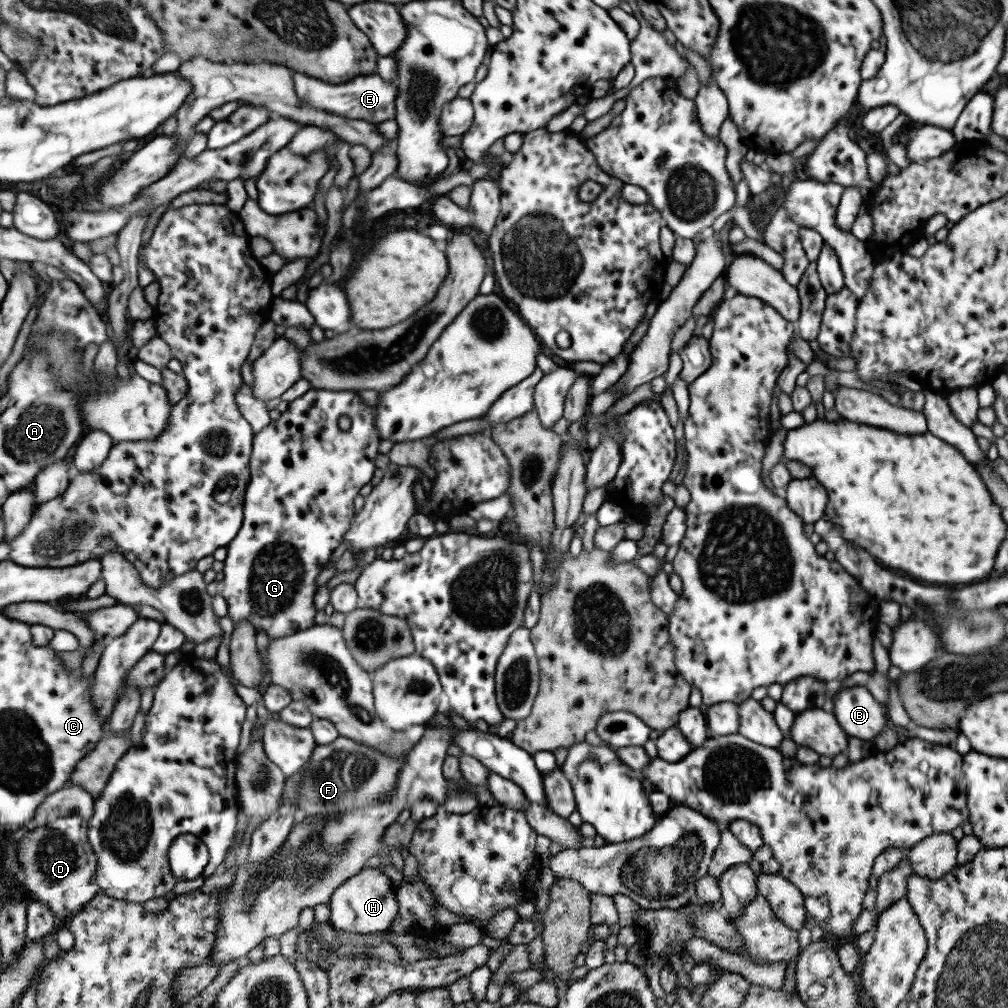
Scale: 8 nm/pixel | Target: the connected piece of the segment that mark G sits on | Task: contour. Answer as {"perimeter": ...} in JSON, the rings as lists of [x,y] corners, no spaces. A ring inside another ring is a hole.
{"perimeter":[[[310,388],[306,393],[288,403],[287,412],[269,426],[265,427],[261,432],[257,432],[254,438],[254,451],[250,462],[251,482],[248,483],[244,506],[244,521],[241,530],[237,536],[228,544],[228,556],[224,561],[223,579],[224,588],[222,596],[227,603],[227,612],[234,623],[242,623],[242,620],[249,620],[253,623],[256,630],[263,630],[266,636],[271,639],[283,639],[288,636],[295,635],[296,632],[314,627],[315,625],[315,592],[317,592],[317,584],[315,578],[319,576],[321,566],[326,565],[329,561],[329,552],[333,552],[339,544],[341,544],[341,536],[345,536],[345,532],[349,530],[351,524],[351,516],[353,516],[353,498],[359,492],[361,486],[365,486],[369,482],[369,478],[373,476],[371,472],[375,470],[375,456],[378,453],[380,437],[375,431],[374,421],[377,414],[374,408],[366,405],[359,397],[358,390],[348,391],[339,390],[332,391],[327,389]],[[341,416],[349,419],[351,426],[348,430],[340,430],[338,420]]]}

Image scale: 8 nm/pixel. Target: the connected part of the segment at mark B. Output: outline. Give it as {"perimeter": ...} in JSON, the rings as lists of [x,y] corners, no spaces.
{"perimeter":[[[855,686],[837,693],[831,712],[848,737],[872,741],[886,726],[882,707],[865,687]]]}

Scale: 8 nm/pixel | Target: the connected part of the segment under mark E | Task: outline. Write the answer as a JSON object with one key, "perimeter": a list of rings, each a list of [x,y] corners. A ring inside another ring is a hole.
{"perimeter":[[[296,72],[294,83],[300,99],[304,103],[316,106],[320,111],[343,118],[373,123],[394,120],[397,87],[391,82],[381,80],[378,74],[355,75],[349,82],[328,84],[318,80],[318,78],[309,77],[303,72]]]}

